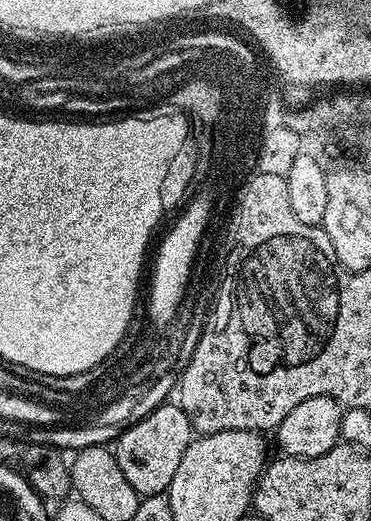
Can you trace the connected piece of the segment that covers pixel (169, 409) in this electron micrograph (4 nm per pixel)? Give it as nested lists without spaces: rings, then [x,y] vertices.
[[[165,402],[164,406],[154,409],[154,413],[120,434],[114,444],[118,469],[122,469],[126,481],[130,481],[142,497],[163,496],[170,481],[174,481],[174,473],[182,462],[182,453],[186,453],[193,438],[192,423],[184,410],[175,402]]]

